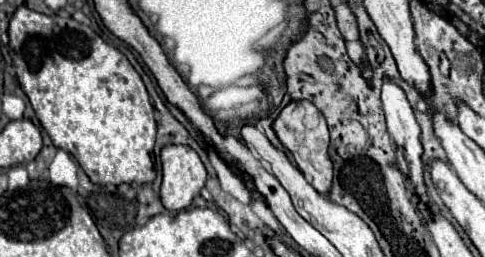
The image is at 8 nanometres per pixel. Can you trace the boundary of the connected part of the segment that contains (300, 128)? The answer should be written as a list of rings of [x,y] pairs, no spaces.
[[[291,100],[281,114],[273,120],[273,132],[277,134],[279,142],[293,154],[297,168],[303,172],[303,176],[309,180],[309,184],[321,194],[329,196],[331,184],[333,184],[333,164],[329,158],[329,128],[323,120],[323,114],[319,108],[309,100]]]

